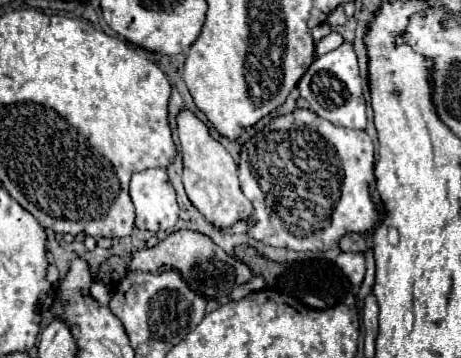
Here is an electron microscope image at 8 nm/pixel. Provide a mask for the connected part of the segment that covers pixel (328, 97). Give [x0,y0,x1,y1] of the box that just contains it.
[299,42,367,130]

